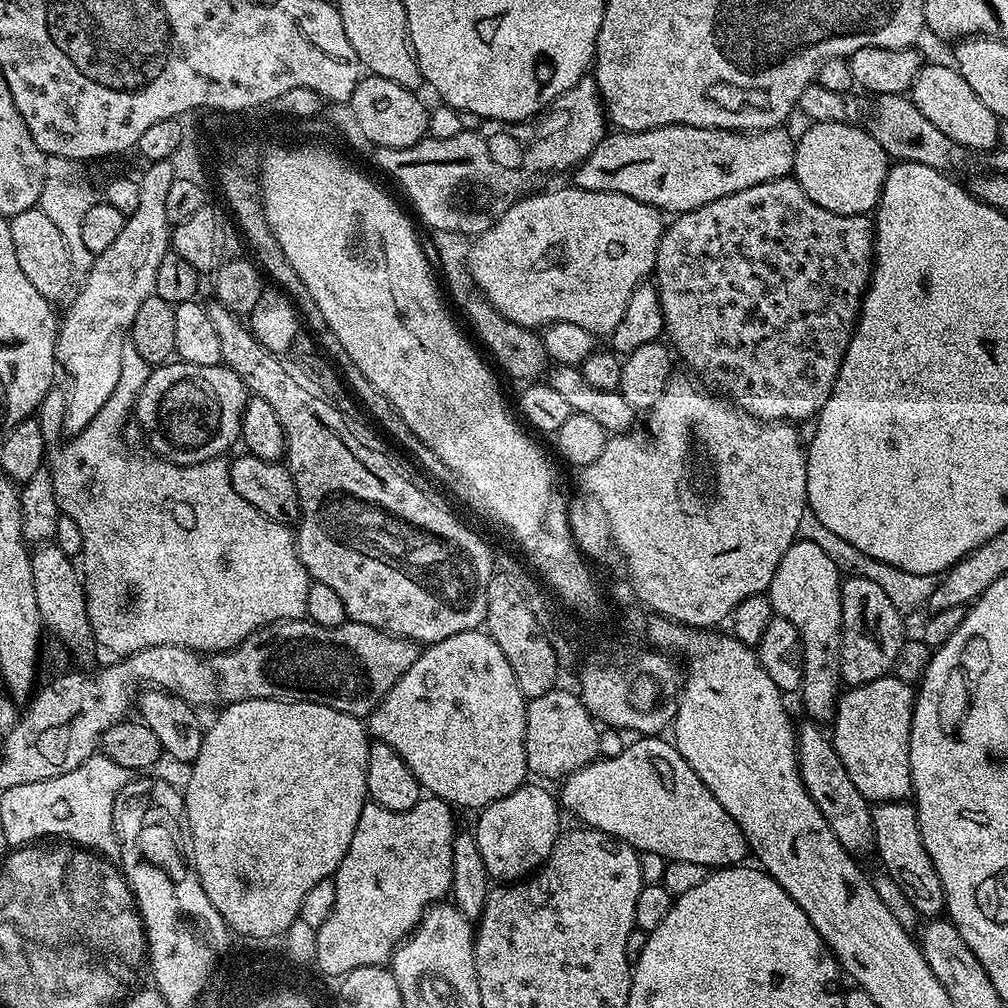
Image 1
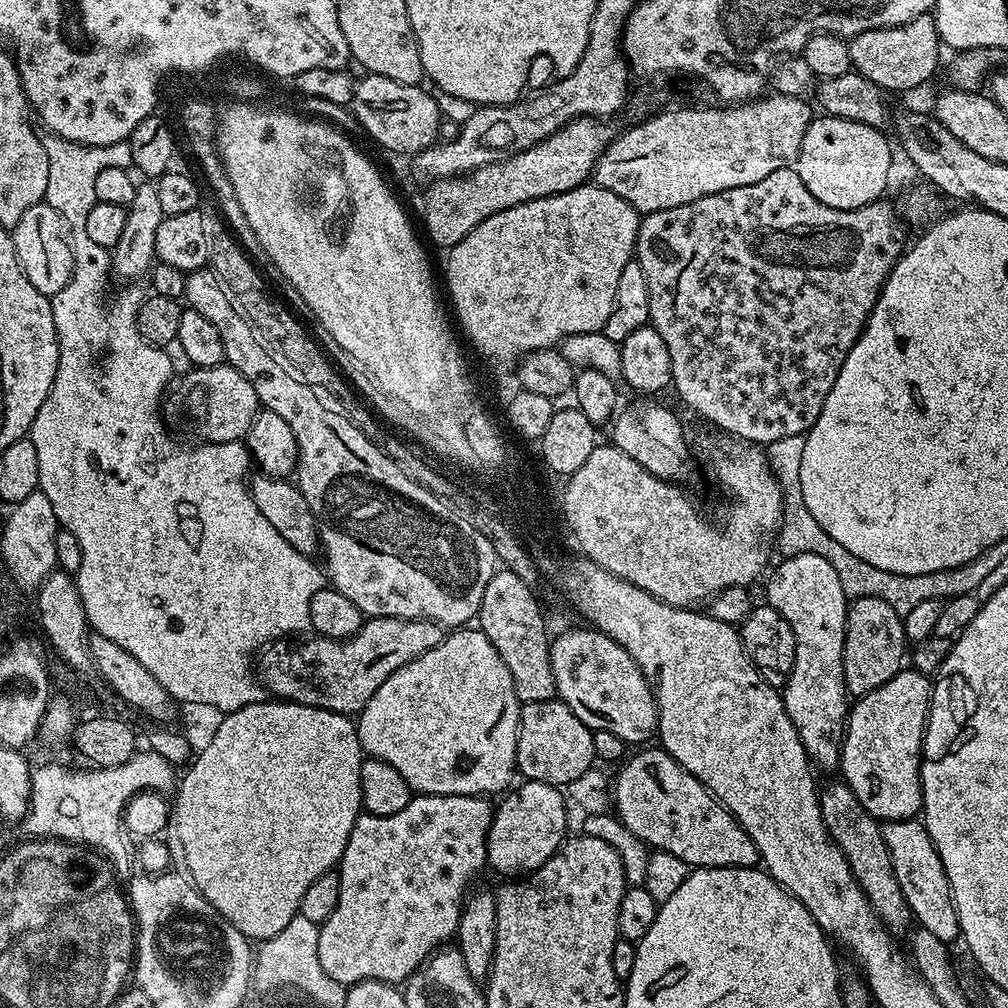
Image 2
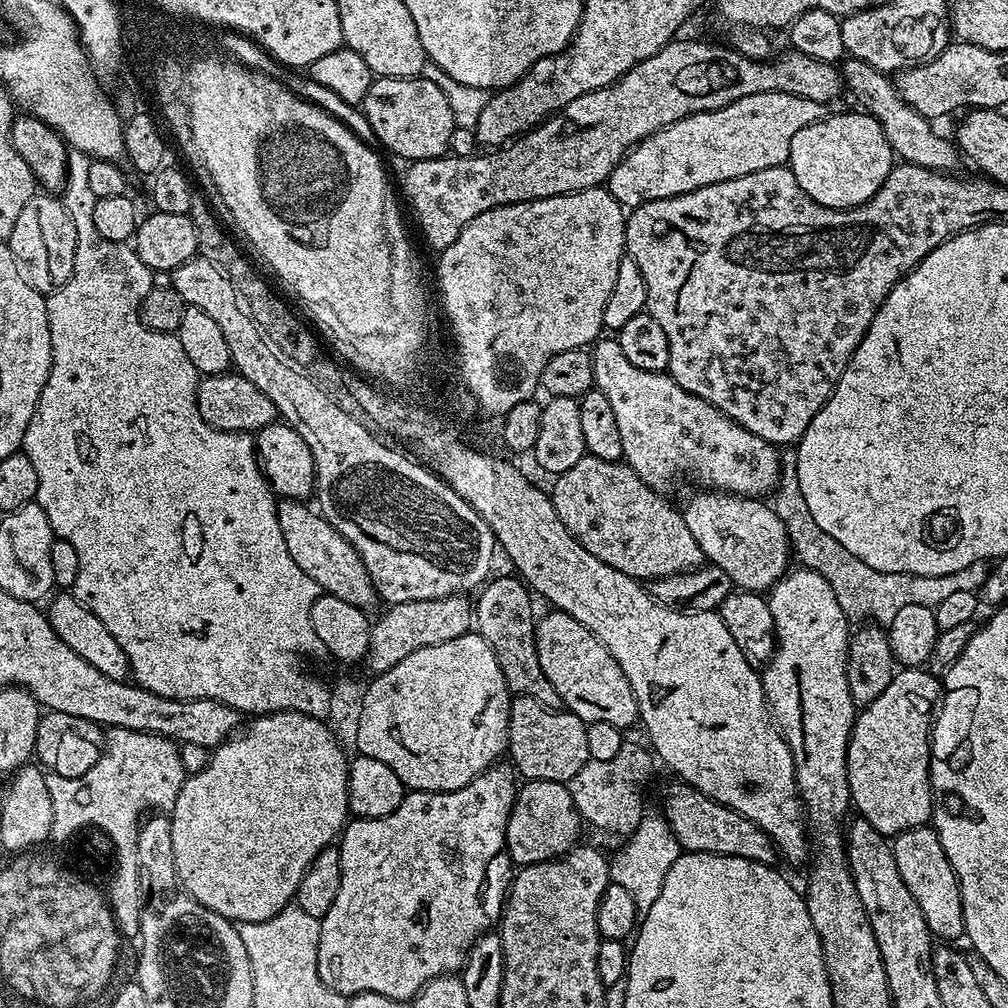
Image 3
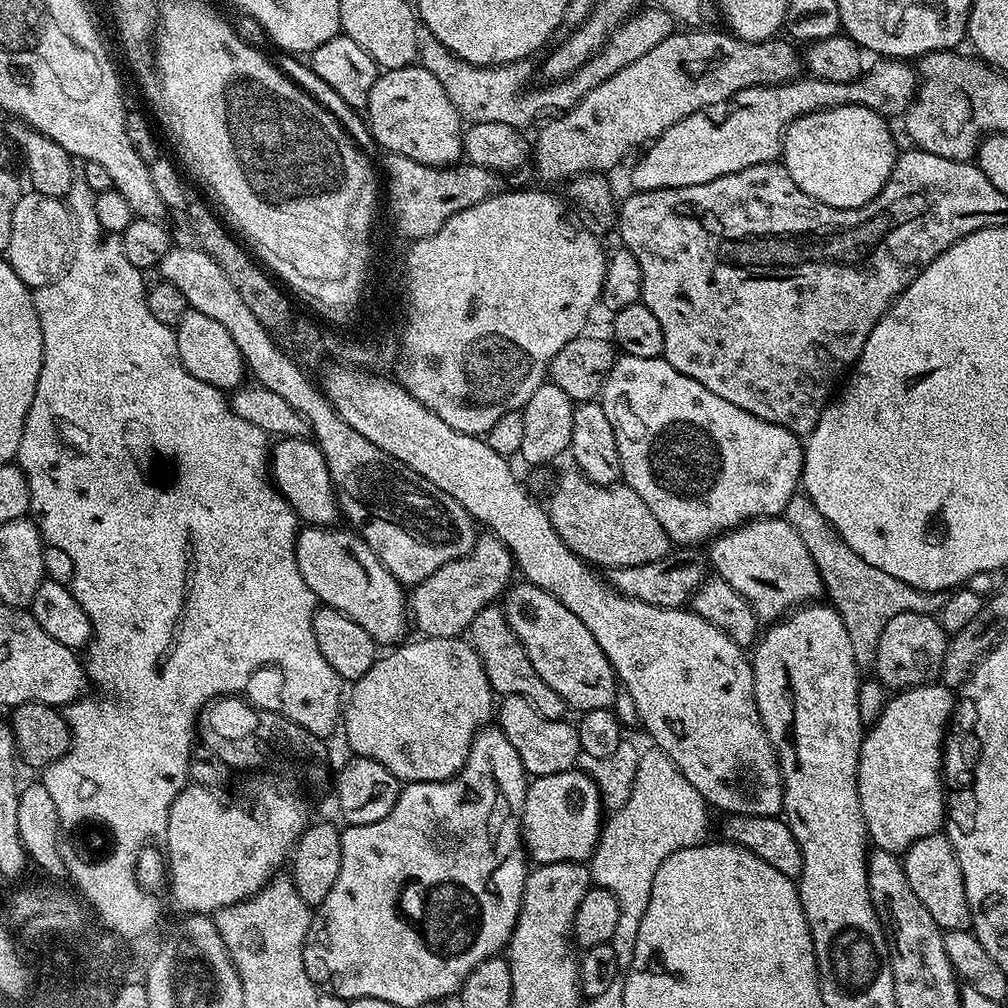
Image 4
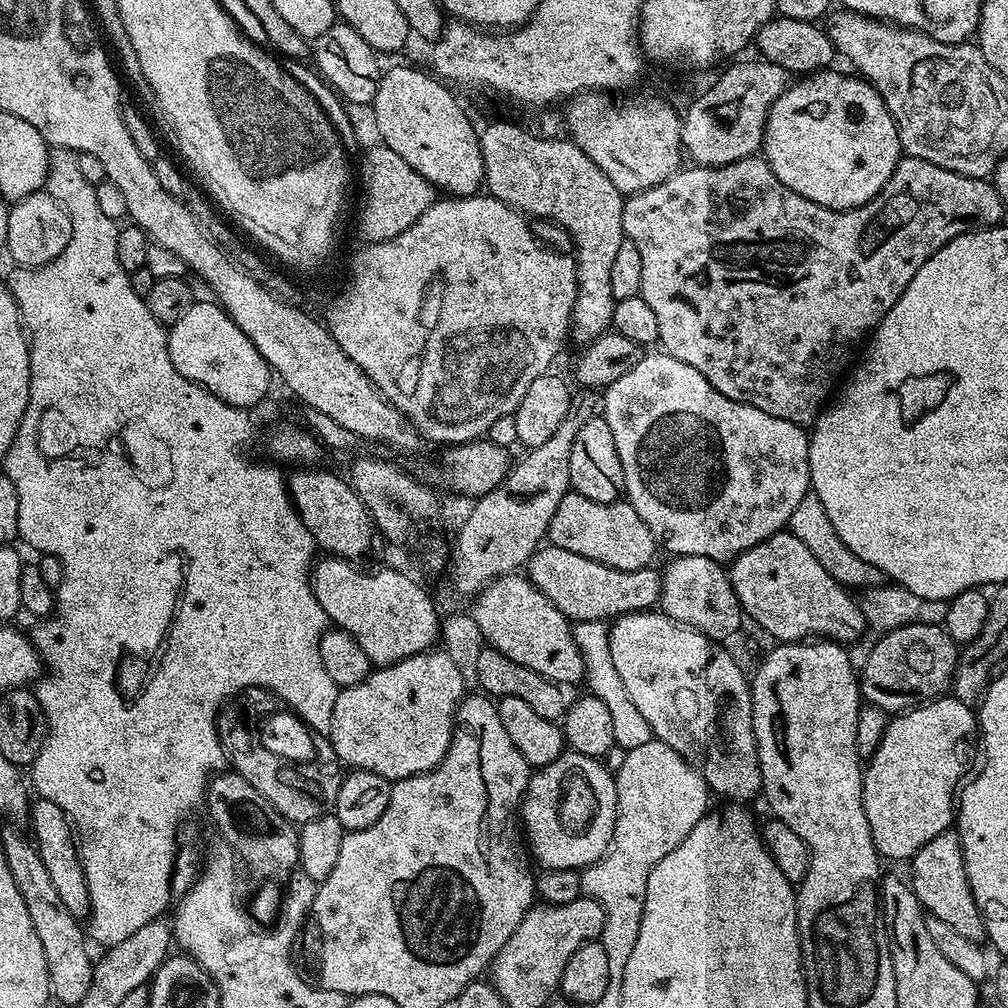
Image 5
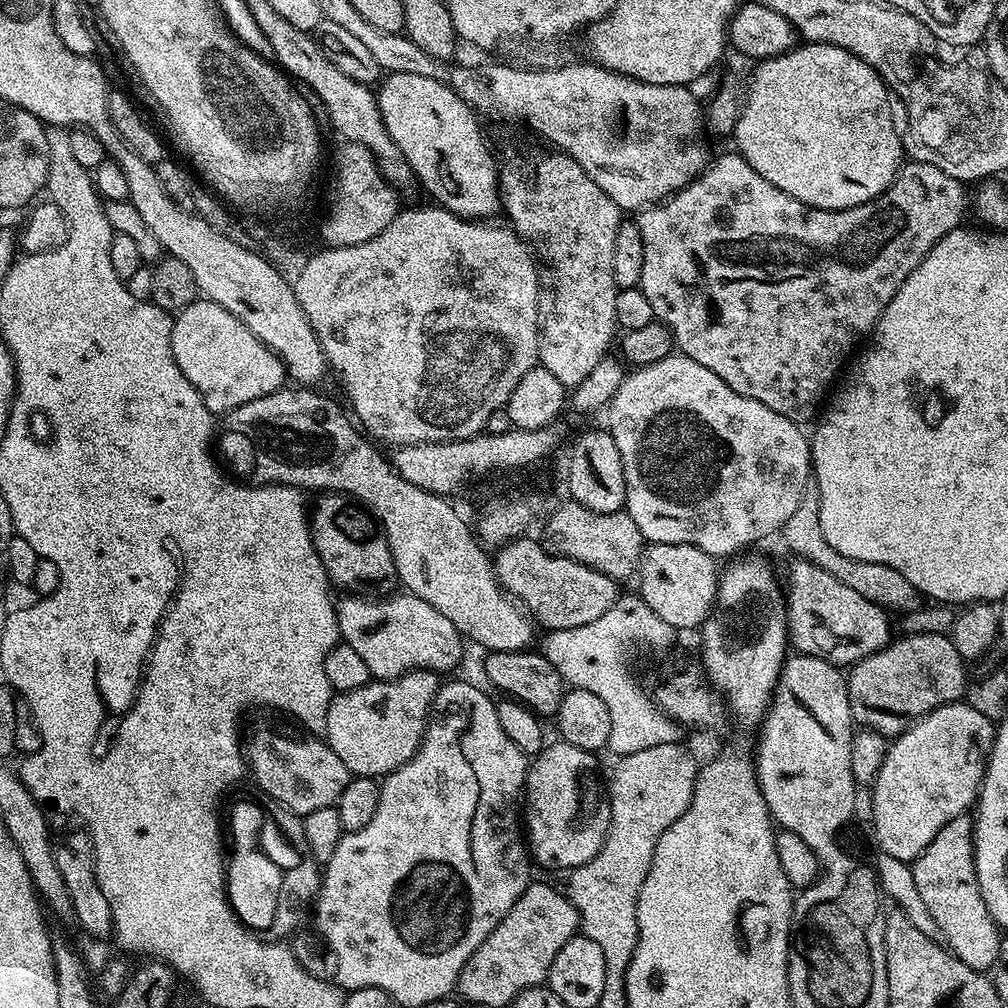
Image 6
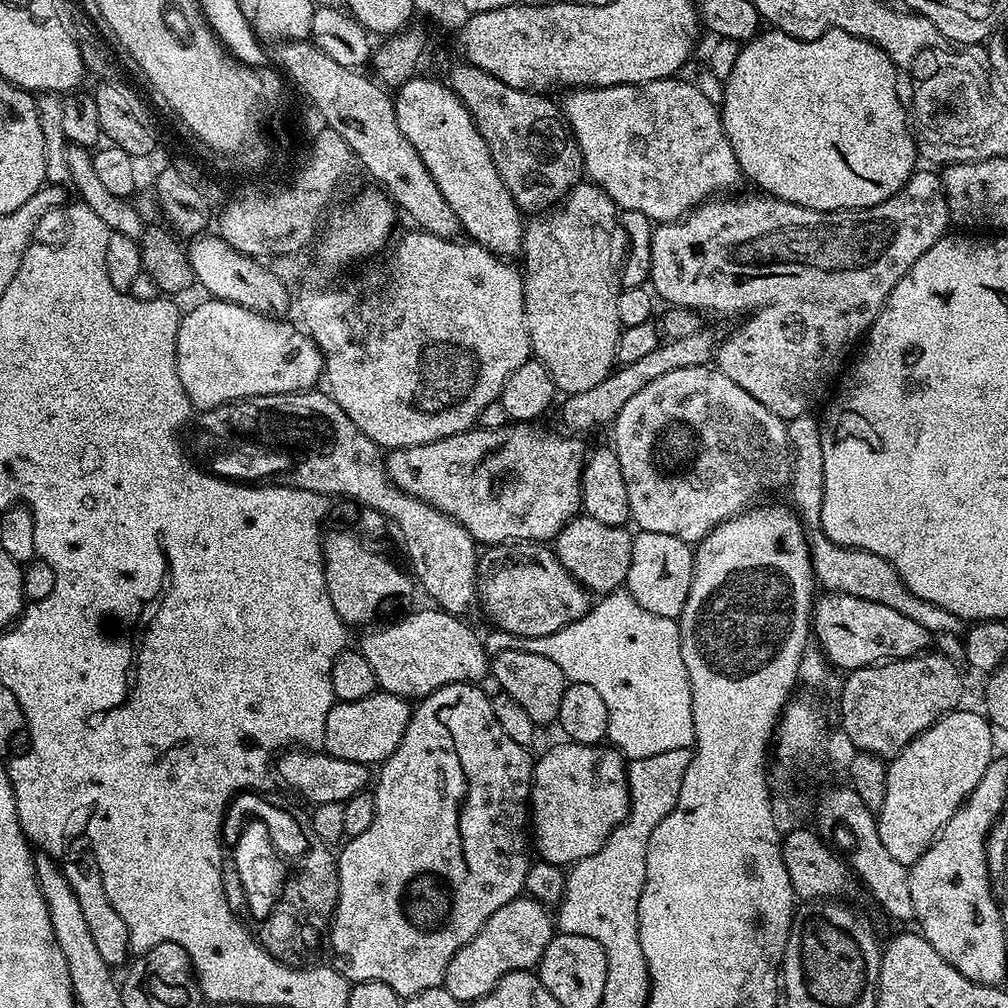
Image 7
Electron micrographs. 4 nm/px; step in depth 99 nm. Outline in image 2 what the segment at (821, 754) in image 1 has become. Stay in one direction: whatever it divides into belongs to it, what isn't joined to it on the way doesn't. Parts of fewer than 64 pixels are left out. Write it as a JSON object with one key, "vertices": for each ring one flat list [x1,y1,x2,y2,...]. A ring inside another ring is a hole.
{"vertices":[[843,782,828,784,825,788,823,785,819,789,819,793,822,822,828,827,828,834,832,837,832,841,842,850,842,854,846,858,846,862,850,866,850,870,854,874,858,886,862,886,866,898,873,910,878,914,878,918,890,930,897,930,896,928,904,927,904,929,907,929,913,923,912,911,908,908,906,898,902,894,902,886,898,886,898,878,894,878,894,866,890,862,890,850,886,850,884,829,881,821,875,820,869,814,866,806,862,806,862,802,858,802,854,790,850,790,848,785]]}

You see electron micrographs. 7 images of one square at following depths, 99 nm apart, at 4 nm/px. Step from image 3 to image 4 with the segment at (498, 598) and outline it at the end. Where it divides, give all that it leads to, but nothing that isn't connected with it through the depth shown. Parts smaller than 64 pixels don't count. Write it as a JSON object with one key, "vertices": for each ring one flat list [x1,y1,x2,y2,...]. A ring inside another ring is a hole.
{"vertices":[[491,607,478,610,478,614,474,614,474,622,470,622,466,636,486,670,486,678,490,682,493,693,501,697,526,698,536,707,538,714,542,714,542,718,565,719,566,705,558,690,550,690,550,686,546,686,546,682,538,678,538,670,530,666,530,658,526,658,526,650,514,634,514,630,510,630,508,621,500,614,496,614,492,620,492,611]]}

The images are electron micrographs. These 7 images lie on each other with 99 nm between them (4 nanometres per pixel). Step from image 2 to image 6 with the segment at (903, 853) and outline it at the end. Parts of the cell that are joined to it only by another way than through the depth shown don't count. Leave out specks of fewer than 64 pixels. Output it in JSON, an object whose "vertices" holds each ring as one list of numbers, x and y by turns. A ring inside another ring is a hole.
{"vertices":[[968,814,954,818,954,822,946,822,946,826,934,834,934,842,930,842,930,846,926,846,924,853,912,864,912,877,918,886,918,894,922,894,922,902,926,902,934,922,938,922,940,936,948,939,948,951,966,962,966,966,988,970,1000,958,1001,929,994,918,990,918,990,910,986,910,986,902,982,902,982,894,976,885,973,827,973,817]]}

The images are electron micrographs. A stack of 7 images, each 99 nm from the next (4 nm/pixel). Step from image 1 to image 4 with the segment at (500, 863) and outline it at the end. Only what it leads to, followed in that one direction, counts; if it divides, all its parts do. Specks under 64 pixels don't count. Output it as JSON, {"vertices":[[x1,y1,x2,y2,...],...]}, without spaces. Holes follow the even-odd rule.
{"vertices":[[584,771,535,777,526,790,520,815,527,855,533,861,536,859,537,865,587,861,600,840,601,825,592,821,596,816,596,806,598,808,596,784]]}

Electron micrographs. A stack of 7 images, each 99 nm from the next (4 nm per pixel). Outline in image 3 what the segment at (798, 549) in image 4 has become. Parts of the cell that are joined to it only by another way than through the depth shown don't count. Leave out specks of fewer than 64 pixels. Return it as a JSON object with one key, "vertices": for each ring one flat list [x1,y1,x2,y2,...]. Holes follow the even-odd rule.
{"vertices":[[696,490,682,504,684,521,694,534,708,564,718,566,737,589,767,593,789,571,790,545,786,526,771,503,751,496,734,496,719,490]]}

